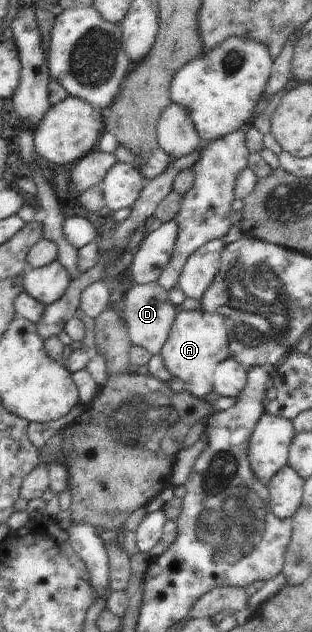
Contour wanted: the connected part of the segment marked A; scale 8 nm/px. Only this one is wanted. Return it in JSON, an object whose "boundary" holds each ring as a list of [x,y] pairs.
{"boundary":[[[201,306],[194,311],[179,312],[171,327],[166,343],[161,349],[160,355],[164,358],[165,368],[173,377],[181,378],[184,382],[184,390],[197,398],[205,399],[209,392],[213,390],[216,366],[230,357],[228,332],[224,322],[225,317],[222,314],[204,311]]]}

